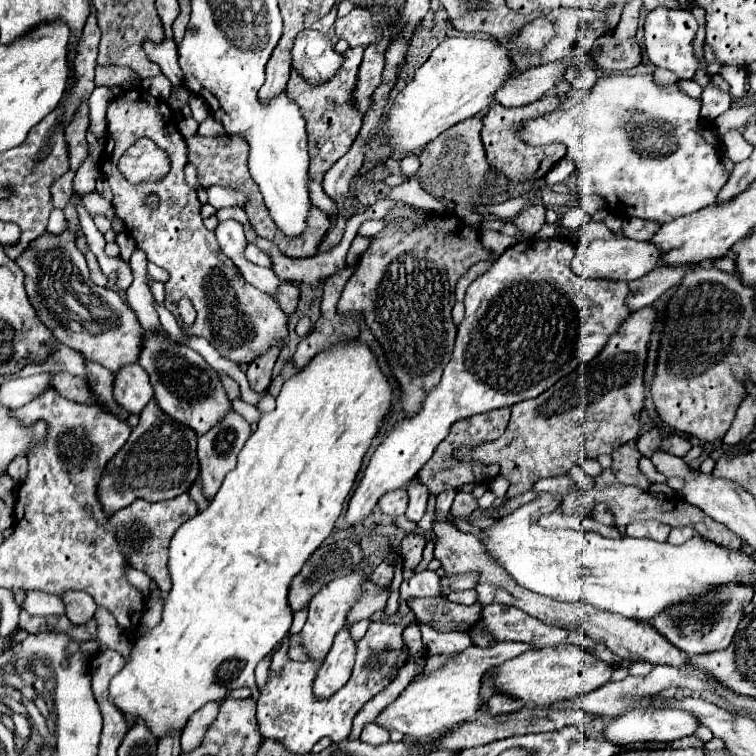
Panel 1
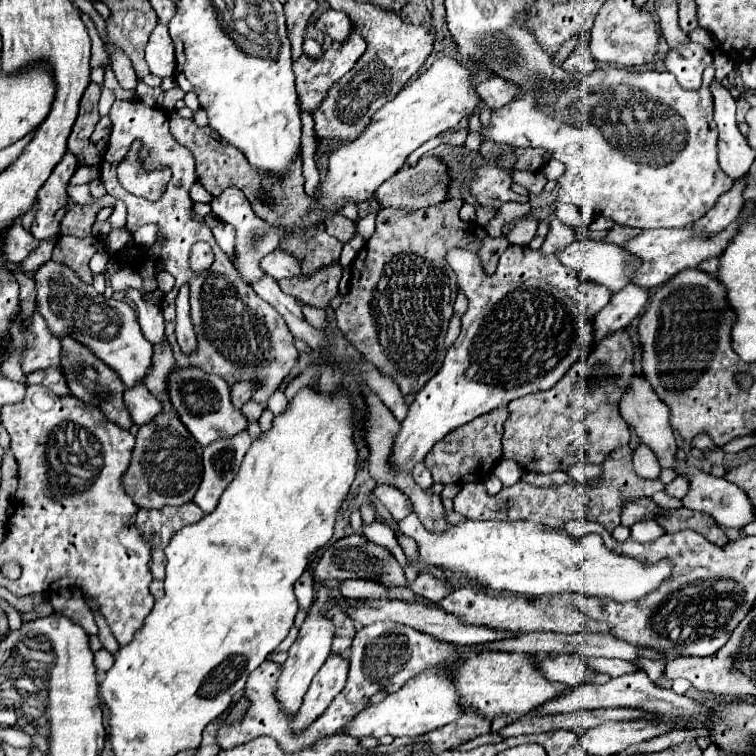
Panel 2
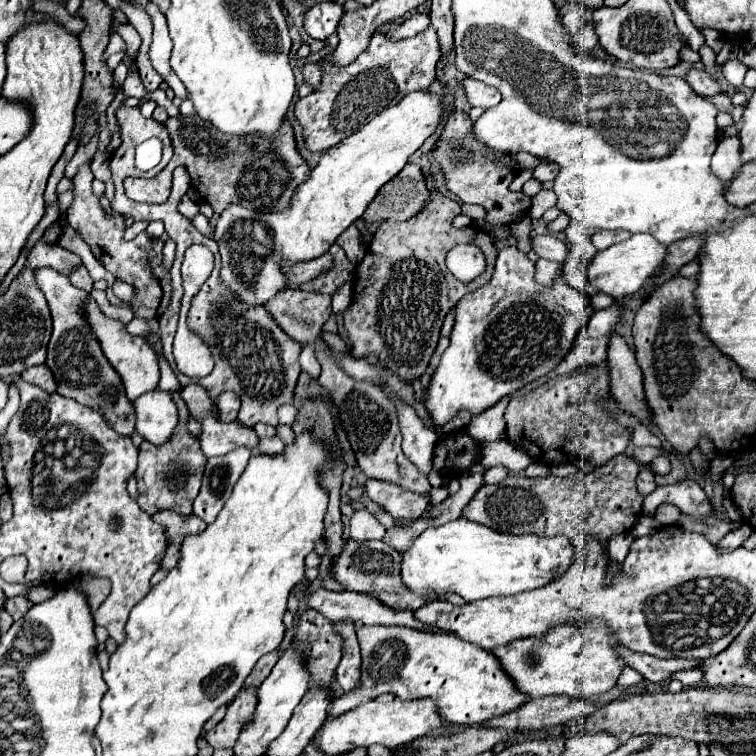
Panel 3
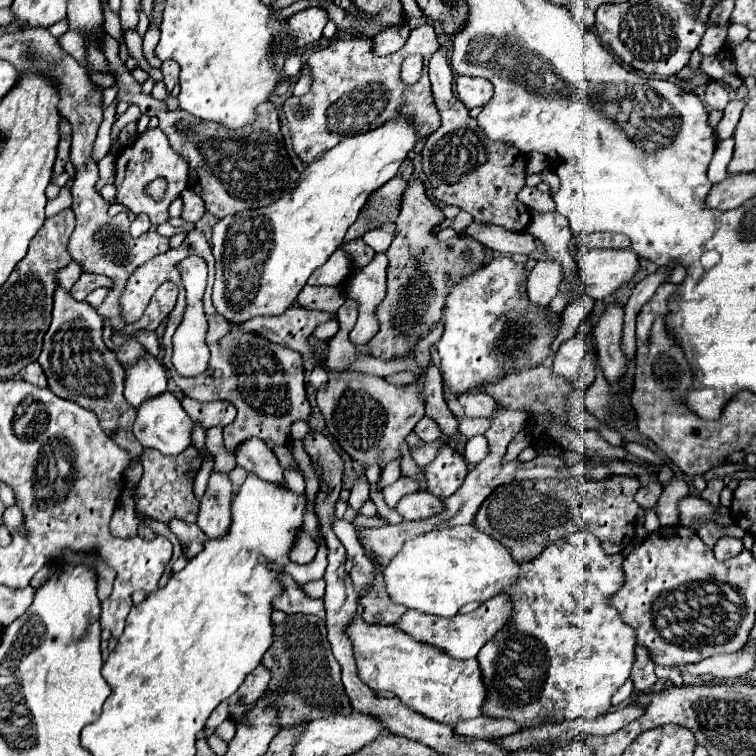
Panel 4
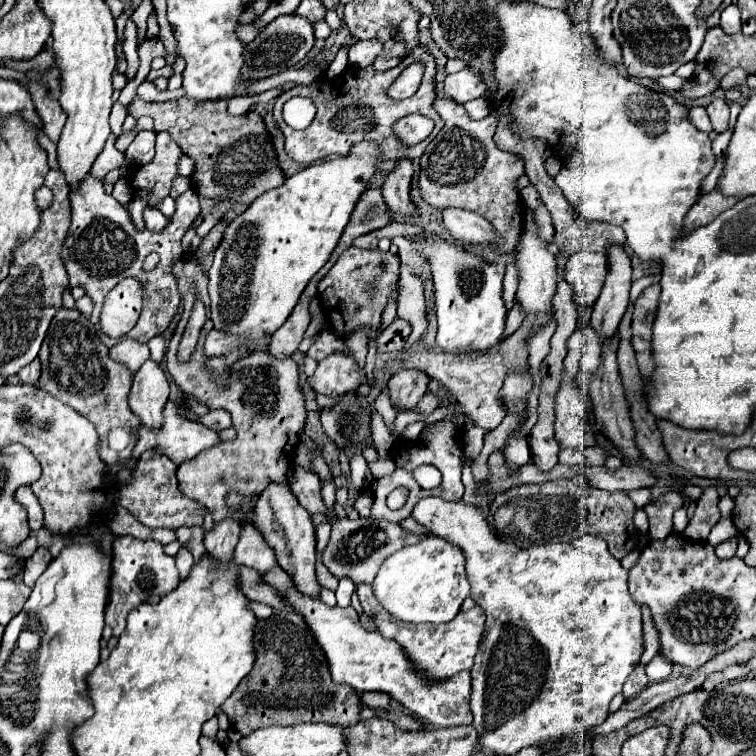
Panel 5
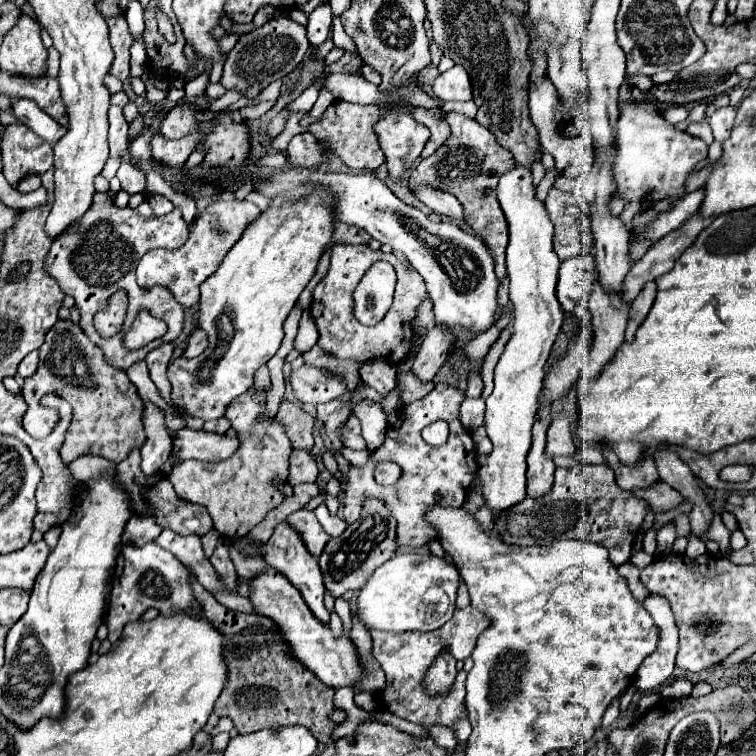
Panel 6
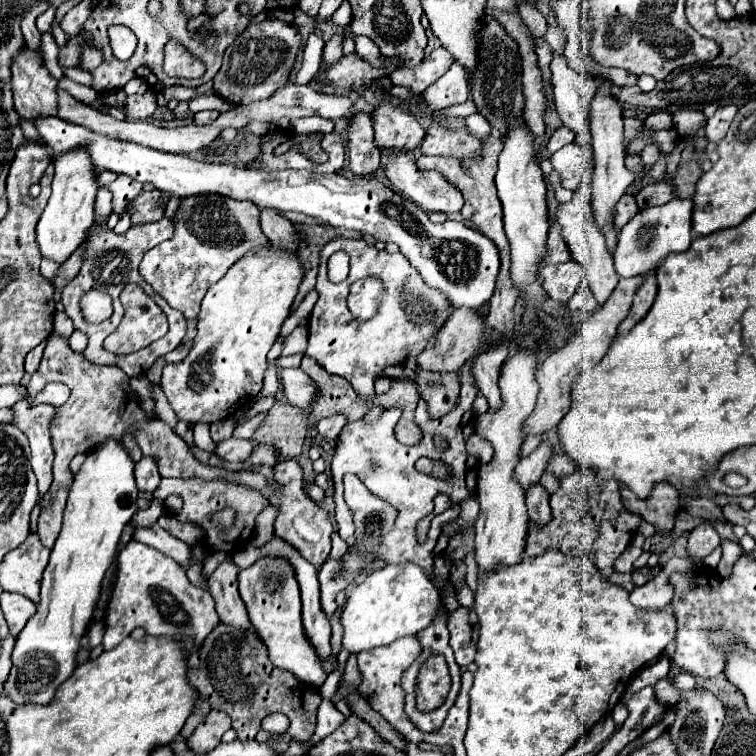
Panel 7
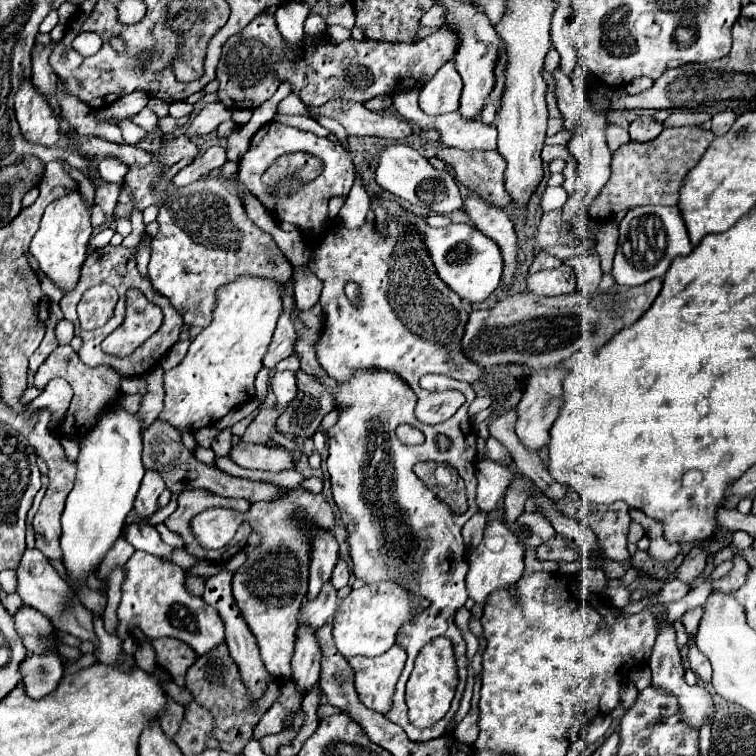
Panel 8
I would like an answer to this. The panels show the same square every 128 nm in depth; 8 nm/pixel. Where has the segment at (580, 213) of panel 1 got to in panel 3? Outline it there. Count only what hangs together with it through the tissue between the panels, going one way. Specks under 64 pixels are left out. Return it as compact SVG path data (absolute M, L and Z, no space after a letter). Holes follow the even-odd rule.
M560 214L556 220L548 222L548 224L546 224L546 228L548 228L548 232L550 232L550 234L560 234L560 232L564 232L564 230L566 230L568 220L570 220L570 218L568 218L566 214Z

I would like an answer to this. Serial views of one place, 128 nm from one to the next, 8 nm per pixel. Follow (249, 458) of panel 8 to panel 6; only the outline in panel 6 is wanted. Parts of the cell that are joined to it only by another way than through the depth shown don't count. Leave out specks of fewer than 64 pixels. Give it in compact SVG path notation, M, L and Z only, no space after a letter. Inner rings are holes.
M178 430L178 438L174 440L174 456L182 460L206 460L206 462L220 462L230 458L240 446L238 438L228 438L204 430Z

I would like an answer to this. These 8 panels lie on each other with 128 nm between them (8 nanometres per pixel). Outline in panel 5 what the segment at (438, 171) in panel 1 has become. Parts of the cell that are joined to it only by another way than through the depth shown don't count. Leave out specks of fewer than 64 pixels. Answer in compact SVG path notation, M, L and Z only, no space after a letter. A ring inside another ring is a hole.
M368 188L362 198L356 202L354 212L350 216L350 222L344 230L344 234L340 236L340 242L336 244L330 260L334 262L340 252L344 252L354 238L368 234L372 230L384 228L386 226L386 202L382 200L382 190L380 188Z

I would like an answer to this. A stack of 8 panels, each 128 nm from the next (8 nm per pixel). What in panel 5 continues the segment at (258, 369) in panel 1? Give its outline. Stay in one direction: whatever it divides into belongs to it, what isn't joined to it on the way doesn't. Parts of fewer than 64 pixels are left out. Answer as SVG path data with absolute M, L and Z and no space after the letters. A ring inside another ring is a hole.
M210 410L210 414L202 416L200 422L212 430L224 430L224 428L230 428L232 422L230 422L230 414L226 410Z

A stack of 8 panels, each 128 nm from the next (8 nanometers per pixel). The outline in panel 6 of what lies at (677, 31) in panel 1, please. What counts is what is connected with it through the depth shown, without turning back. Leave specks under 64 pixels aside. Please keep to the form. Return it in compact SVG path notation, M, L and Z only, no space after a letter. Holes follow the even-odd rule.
M724 106L724 108L718 108L710 118L710 126L712 126L712 134L714 134L714 140L722 142L726 138L730 138L730 130L732 130L732 124L734 124L734 116L736 116L736 108L732 106Z

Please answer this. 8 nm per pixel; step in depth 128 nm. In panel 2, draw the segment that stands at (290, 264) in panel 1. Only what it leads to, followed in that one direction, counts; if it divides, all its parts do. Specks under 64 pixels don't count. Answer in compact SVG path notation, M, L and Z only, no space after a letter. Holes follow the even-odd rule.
M334 264L330 268L324 268L318 272L318 276L298 280L278 280L278 286L284 294L294 296L298 302L314 308L326 308L330 300L338 294L338 282L342 276L340 264Z

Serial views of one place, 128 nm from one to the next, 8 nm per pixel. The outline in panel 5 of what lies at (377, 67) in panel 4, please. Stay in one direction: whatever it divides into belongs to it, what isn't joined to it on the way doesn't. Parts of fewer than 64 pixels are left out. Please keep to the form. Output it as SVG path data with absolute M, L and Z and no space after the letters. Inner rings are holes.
M422 46L416 48L406 60L402 60L402 64L398 64L396 68L392 68L388 72L376 72L372 66L368 66L368 68L348 68L342 76L338 76L338 80L328 80L324 76L324 68L320 68L320 74L322 74L320 80L310 84L310 86L294 86L292 90L282 92L276 98L276 104L274 104L274 120L278 122L278 126L280 126L280 130L286 138L286 154L290 158L294 158L296 162L308 164L308 162L322 160L322 158L328 158L328 156L348 156L352 146L362 142L362 140L376 142L382 150L382 160L398 160L398 158L404 158L404 156L420 158L424 154L426 146L430 144L430 140L444 128L442 118L434 110L434 98L436 98L436 94L434 94L434 74L436 74L434 58ZM414 62L424 64L424 80L422 80L418 92L412 98L402 100L402 102L396 102L396 100L388 98L386 88L400 76L400 72L404 68L408 68ZM294 96L306 96L316 106L316 116L314 116L312 124L306 130L292 130L282 120L282 106L284 106L286 100L290 100ZM412 112L418 112L426 118L432 118L434 120L434 130L432 130L430 138L424 140L422 144L416 144L414 148L406 148L402 142L398 142L398 138L394 138L392 124L398 118L402 118L406 114L412 114Z

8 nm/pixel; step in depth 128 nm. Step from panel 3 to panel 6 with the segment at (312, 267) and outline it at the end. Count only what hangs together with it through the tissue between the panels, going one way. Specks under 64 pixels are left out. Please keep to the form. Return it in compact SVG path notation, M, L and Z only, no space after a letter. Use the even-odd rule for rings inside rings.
M336 244L330 252L330 268L328 268L326 276L318 282L318 286L314 290L314 304L310 308L310 314L312 314L318 334L320 334L318 346L324 352L328 352L340 360L354 360L360 364L372 362L372 360L384 360L384 362L398 366L412 352L414 338L416 338L414 318L416 318L418 306L426 298L428 298L428 292L426 292L424 280L418 276L416 270L412 270L410 264L400 262L394 254L370 250L366 244L358 244L358 246ZM378 260L384 260L394 266L398 282L396 282L392 308L388 310L388 314L382 318L380 324L368 328L368 326L362 326L352 314L352 308L354 308L352 294L354 294L354 288L360 282L360 278L366 274L366 270Z

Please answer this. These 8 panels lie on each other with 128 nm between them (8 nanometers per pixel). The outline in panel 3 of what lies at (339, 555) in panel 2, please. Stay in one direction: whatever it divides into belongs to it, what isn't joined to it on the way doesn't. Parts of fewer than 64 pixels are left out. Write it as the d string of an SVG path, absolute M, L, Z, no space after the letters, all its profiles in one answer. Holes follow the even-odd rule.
M346 540L344 552L334 562L334 576L346 590L372 594L384 606L390 606L396 610L418 610L428 600L420 600L420 596L406 592L402 578L400 578L400 560L402 556L384 542Z

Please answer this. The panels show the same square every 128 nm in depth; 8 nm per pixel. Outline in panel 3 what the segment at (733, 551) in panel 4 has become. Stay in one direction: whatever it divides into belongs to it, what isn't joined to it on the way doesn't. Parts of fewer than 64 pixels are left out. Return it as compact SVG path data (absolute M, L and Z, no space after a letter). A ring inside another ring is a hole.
M740 526L738 530L734 530L734 532L730 532L730 534L726 534L724 538L722 538L722 542L718 542L718 550L720 552L730 552L730 550L736 550L738 546L742 546L742 542L752 534L754 530L750 530L750 526Z

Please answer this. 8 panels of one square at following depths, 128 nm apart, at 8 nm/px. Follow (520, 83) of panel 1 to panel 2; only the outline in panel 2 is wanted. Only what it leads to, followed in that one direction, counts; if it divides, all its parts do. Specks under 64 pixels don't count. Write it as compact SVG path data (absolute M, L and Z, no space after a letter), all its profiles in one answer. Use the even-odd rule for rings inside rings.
M496 76L476 84L476 94L484 102L484 106L492 108L492 110L498 110L498 108L502 108L502 104L508 104L516 96L516 92L518 90L514 86L504 84L504 80L496 78Z

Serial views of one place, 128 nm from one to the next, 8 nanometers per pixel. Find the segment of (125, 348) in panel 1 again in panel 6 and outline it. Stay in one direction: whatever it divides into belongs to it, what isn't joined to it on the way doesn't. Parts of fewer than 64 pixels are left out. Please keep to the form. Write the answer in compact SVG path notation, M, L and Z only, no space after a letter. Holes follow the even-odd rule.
M144 402L144 424L146 424L146 434L148 440L146 444L140 448L142 450L142 474L144 476L154 476L160 472L162 464L168 460L170 452L172 452L172 440L166 432L166 424L164 424L164 414L152 404L152 402Z

